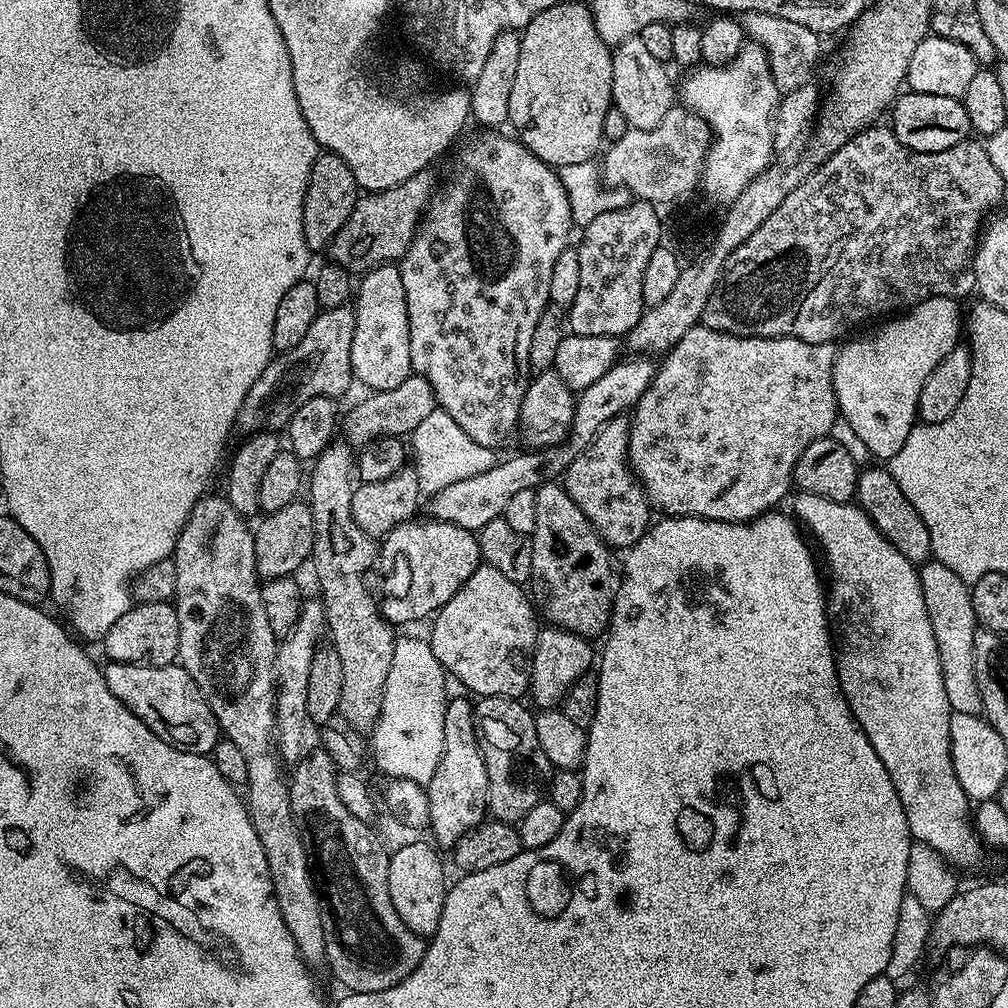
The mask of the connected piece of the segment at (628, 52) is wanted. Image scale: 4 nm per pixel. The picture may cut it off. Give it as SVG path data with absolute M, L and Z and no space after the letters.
M639 38L623 40L615 45L612 53L612 103L626 117L629 128L650 130L666 118L674 106L672 99L677 99L678 92L672 88L665 61L654 58Z

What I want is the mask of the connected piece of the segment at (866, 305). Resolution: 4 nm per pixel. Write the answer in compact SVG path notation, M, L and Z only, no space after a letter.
M880 127L865 128L854 139L848 140L846 146L842 146L823 164L809 172L806 179L789 194L786 202L782 202L782 206L778 206L778 210L774 210L774 214L770 214L770 218L766 218L766 222L762 222L762 226L750 234L750 238L746 238L729 254L728 261L724 263L724 272L716 284L716 291L712 293L710 302L706 302L702 321L704 327L735 336L789 336L807 344L832 344L839 336L847 337L847 332L858 327L864 319L872 320L883 312L907 310L913 304L920 304L926 298L935 296L961 298L976 292L976 272L972 268L972 259L976 255L986 217L992 214L987 212L994 211L1003 202L1006 192L1002 174L998 174L994 162L990 162L987 147L983 143L975 144L975 139L969 138L958 146L950 146L950 150L915 152L898 142L891 127Z

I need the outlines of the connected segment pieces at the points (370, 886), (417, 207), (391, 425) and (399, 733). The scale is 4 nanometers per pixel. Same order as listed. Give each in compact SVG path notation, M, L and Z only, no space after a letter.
M317 746L305 752L301 760L295 761L293 768L296 769L290 775L288 787L292 799L292 817L308 855L316 892L320 896L322 930L326 930L327 967L332 967L333 974L345 984L348 992L390 990L390 986L402 983L418 966L424 957L426 940L405 926L402 918L398 918L398 910L394 910L394 902L390 902L389 849L384 849L379 838L368 829L369 821L354 818L342 798L338 798L338 769L323 747Z
M431 167L424 168L390 190L361 195L342 230L328 243L327 259L350 274L363 274L380 264L399 262L415 240L416 229L437 191L438 183L432 171Z
M410 375L402 386L394 386L394 390L385 392L372 392L368 394L361 404L356 404L348 412L348 417L342 420L342 436L349 445L363 446L371 444L374 440L379 440L386 436L407 437L422 423L426 414L430 414L438 407L436 395L426 382L426 378L418 375Z
M403 635L397 639L390 674L386 674L380 717L370 730L372 756L385 772L385 777L410 779L423 786L434 778L444 745L442 718L450 699L450 693L444 689L444 680L444 667L438 658L434 658L432 645L427 639Z

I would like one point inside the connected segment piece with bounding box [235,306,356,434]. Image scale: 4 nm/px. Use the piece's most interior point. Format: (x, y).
(320, 365)

